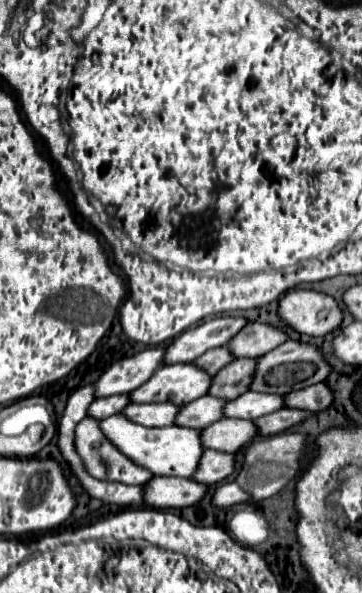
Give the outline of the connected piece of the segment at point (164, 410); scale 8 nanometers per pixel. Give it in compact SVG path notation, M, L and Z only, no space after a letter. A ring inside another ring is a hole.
M163 402L163 404L129 404L123 410L123 414L129 416L131 420L135 420L137 424L151 426L151 428L161 428L161 426L175 424L177 414L179 414L179 406L175 406L171 402Z

